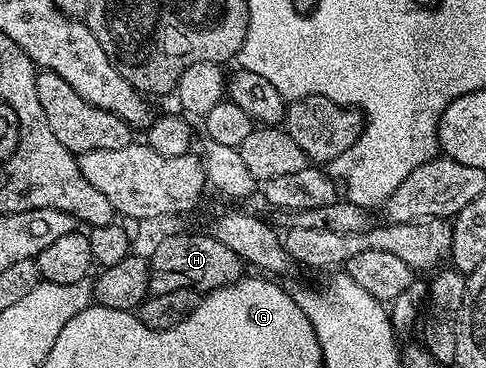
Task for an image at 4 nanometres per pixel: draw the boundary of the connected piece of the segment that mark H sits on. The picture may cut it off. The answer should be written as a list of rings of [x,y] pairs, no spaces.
[[[178,232],[175,236],[166,236],[155,246],[154,253],[149,253],[151,293],[168,294],[172,290],[196,288],[205,294],[212,288],[222,288],[242,279],[243,260],[233,250],[228,250],[224,242],[202,232]]]

